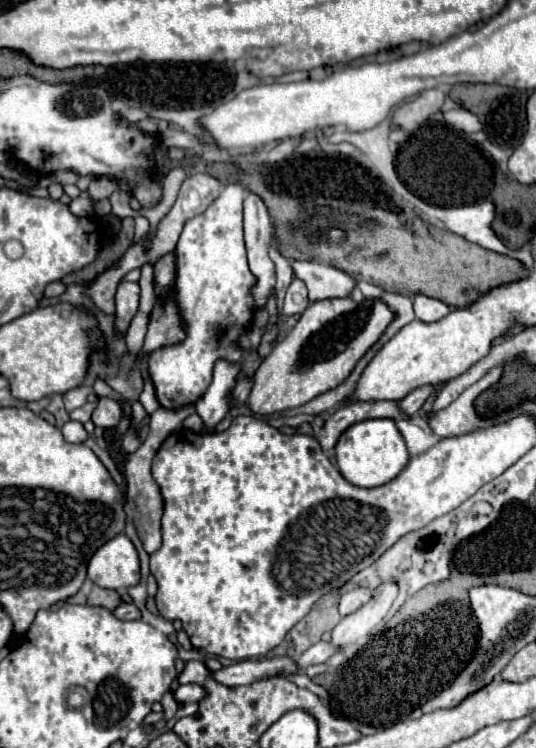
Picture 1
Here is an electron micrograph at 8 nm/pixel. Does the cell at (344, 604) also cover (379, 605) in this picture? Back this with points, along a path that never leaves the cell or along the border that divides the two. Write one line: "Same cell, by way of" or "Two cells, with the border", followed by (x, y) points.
Two cells, with the border (342, 617), (354, 613), (363, 605), (369, 603), (372, 599), (372, 590)

